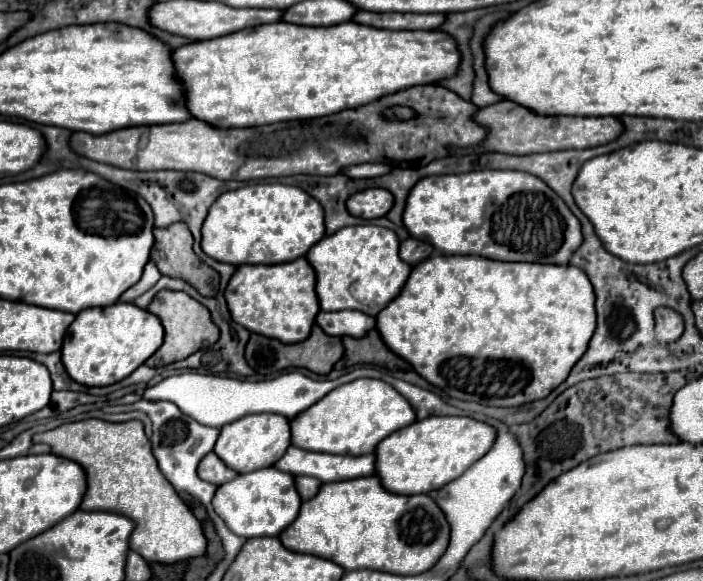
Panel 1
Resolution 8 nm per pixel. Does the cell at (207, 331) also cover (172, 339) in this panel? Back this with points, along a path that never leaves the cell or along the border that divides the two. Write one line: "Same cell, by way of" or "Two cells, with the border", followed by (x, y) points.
Same cell, by way of (189, 334)

